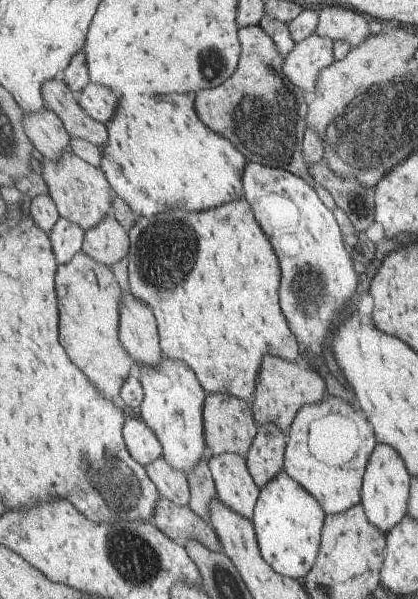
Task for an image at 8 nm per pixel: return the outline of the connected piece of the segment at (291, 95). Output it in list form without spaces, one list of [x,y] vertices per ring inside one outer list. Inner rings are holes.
[[[260,24],[241,28],[239,38],[243,52],[235,74],[221,86],[197,93],[197,114],[211,130],[230,139],[244,155],[248,155],[250,161],[286,168],[306,179],[310,175],[303,147],[313,95],[293,88],[283,73],[286,58]],[[268,145],[270,149],[266,149]]]

